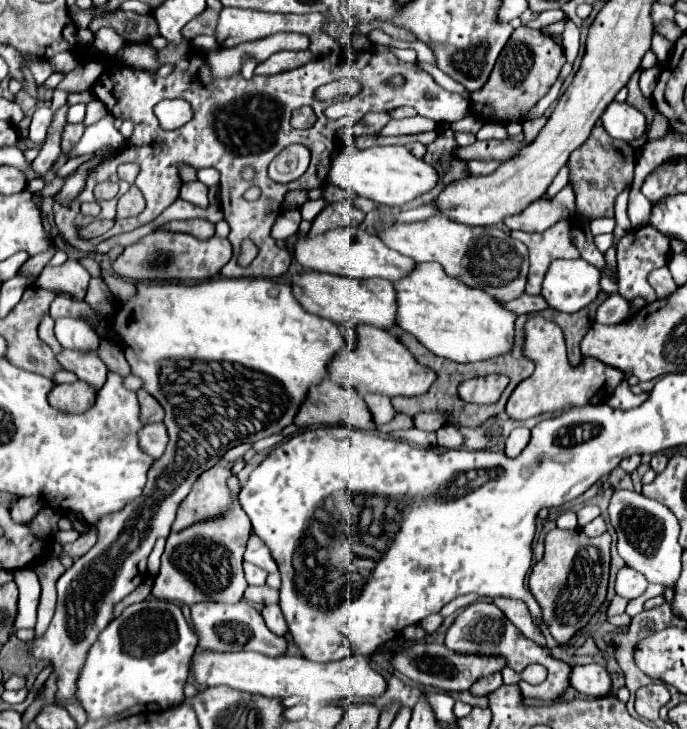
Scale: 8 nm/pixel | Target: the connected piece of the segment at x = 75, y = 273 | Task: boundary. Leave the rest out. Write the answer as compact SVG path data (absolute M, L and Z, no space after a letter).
M69 258L59 268L43 268L41 276L37 278L37 286L45 290L65 292L73 300L83 300L89 280L89 272L77 260Z

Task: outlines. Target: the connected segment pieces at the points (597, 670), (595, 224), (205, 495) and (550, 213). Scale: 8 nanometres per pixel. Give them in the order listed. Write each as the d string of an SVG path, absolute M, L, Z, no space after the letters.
M585 664L571 668L571 688L585 696L607 696L611 688L611 678L607 670L599 664Z
M597 218L597 220L592 220L590 224L593 236L597 236L597 234L609 234L609 232L613 232L613 228L615 228L615 220L613 218Z
M213 466L203 472L193 484L187 498L179 504L173 532L179 532L199 520L209 520L223 514L231 504L231 492L227 488L229 476L231 470L223 466Z
M567 184L552 199L538 199L523 212L509 216L503 224L509 230L525 230L525 232L543 232L553 226L557 220L571 218L575 206L575 192L571 192L571 184Z

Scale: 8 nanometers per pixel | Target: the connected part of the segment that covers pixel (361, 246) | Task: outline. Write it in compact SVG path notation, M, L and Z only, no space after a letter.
M335 228L331 232L321 232L321 236L305 236L299 238L293 246L295 260L309 268L327 274L343 274L349 278L385 278L385 280L399 280L407 276L415 262L391 248L387 248L377 236L369 234L361 228Z

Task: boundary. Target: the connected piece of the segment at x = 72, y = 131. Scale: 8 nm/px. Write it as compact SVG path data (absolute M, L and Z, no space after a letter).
M67 124L63 128L63 136L61 136L63 154L67 154L71 150L71 146L81 140L81 136L83 136L83 124Z

